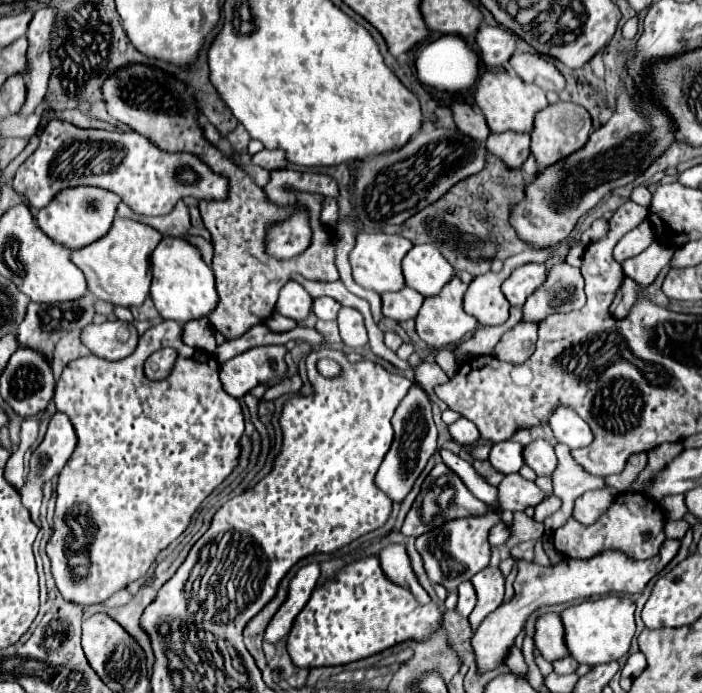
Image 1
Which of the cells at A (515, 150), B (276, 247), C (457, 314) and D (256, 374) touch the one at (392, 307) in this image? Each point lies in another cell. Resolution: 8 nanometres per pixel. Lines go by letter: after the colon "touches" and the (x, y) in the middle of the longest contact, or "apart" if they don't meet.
A: apart
B: apart
C: touches (419, 308)
D: apart

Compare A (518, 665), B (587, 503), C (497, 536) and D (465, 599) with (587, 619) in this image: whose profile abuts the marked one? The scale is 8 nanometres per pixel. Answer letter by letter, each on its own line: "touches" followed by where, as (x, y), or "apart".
A: apart
B: apart
C: apart
D: apart

